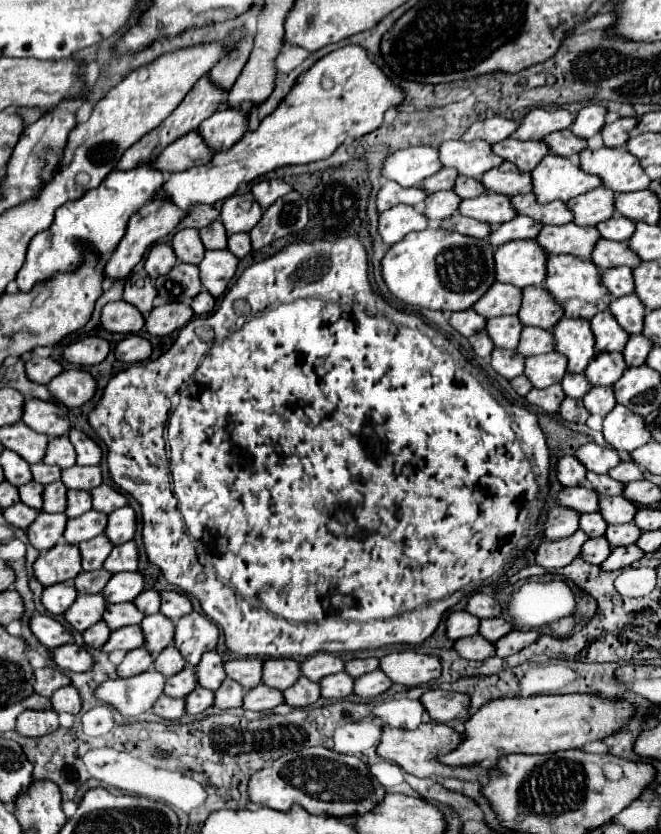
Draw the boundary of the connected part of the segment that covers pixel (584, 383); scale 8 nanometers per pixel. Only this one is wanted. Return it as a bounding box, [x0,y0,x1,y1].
[561,373,591,399]

